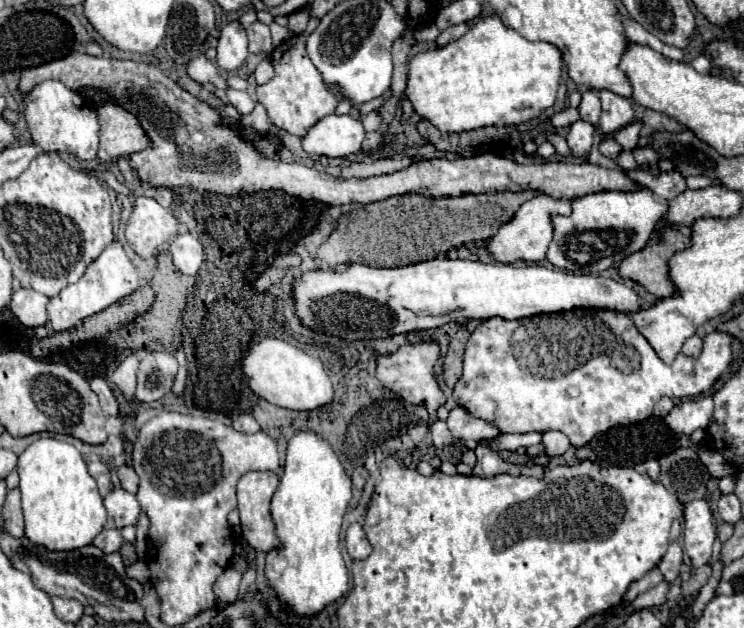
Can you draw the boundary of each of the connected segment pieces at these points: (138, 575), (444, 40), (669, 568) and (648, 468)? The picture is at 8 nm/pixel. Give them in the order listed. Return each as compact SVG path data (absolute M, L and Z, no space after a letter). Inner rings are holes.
M138 560L138 562L134 562L132 566L128 566L126 568L126 572L128 572L128 576L130 578L136 578L138 582L148 582L148 578L150 578L150 572L148 572L148 566L142 562L142 560Z
M462 22L462 24L454 24L454 26L446 28L446 30L444 30L444 32L438 36L436 44L438 44L438 46L444 46L444 44L448 44L450 40L456 40L456 38L464 36L464 34L468 32L468 28L470 28L470 24L468 24L468 22Z
M672 542L668 546L668 552L664 554L664 558L660 560L658 568L662 566L662 572L666 576L668 582L674 582L680 576L680 566L682 566L682 544L680 542Z
M646 460L646 462L640 462L640 464L636 466L636 470L638 470L640 474L648 474L648 476L652 476L654 480L658 480L660 466L658 466L658 462L656 462L656 460Z

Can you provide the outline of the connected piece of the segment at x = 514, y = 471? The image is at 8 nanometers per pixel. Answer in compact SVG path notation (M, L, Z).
M476 446L476 456L478 462L474 466L474 474L480 478L492 478L498 474L510 474L510 476L534 476L534 478L542 478L544 476L544 466L534 464L534 466L516 466L516 464L508 464L500 458L498 452L484 448L484 446Z

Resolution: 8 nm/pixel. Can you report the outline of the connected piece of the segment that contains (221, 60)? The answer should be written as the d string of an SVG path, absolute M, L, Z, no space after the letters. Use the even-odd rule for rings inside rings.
M230 22L222 28L218 40L216 66L226 72L236 72L242 68L248 56L248 38L246 30L238 22Z

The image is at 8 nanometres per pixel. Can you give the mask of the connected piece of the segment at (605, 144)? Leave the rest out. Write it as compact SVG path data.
M604 140L599 145L599 151L608 158L617 158L622 150L622 146L614 140Z

